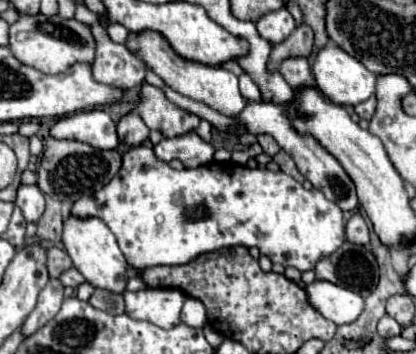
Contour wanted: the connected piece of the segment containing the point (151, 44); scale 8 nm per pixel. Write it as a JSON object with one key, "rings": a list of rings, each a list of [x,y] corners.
{"rings":[[[142,31],[142,33],[130,33],[126,47],[136,53],[158,77],[162,77],[162,81],[172,87],[174,91],[202,101],[208,107],[212,107],[214,111],[226,115],[226,117],[238,117],[242,113],[242,109],[246,107],[246,99],[240,95],[238,89],[238,77],[222,67],[210,67],[210,65],[202,65],[202,63],[194,63],[194,61],[186,61],[182,57],[178,57],[172,47],[166,43],[166,39],[158,33],[152,31]]]}

